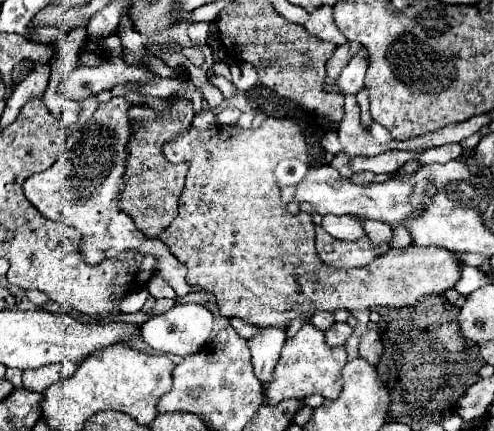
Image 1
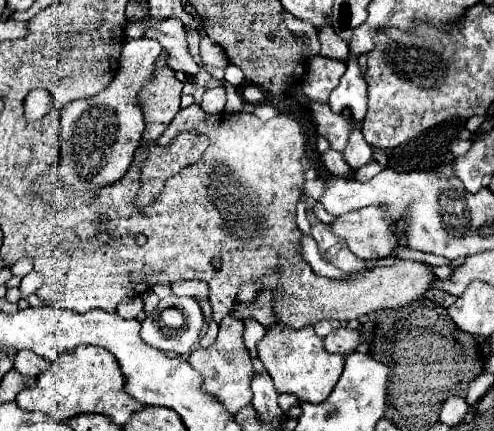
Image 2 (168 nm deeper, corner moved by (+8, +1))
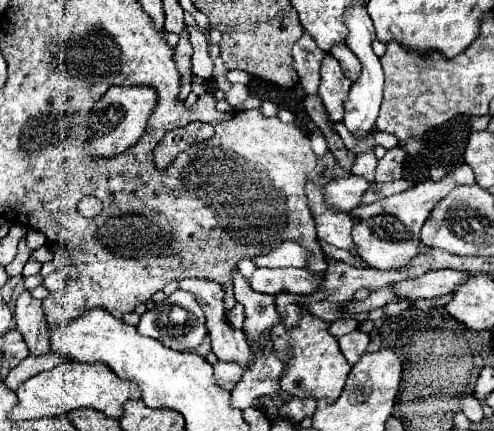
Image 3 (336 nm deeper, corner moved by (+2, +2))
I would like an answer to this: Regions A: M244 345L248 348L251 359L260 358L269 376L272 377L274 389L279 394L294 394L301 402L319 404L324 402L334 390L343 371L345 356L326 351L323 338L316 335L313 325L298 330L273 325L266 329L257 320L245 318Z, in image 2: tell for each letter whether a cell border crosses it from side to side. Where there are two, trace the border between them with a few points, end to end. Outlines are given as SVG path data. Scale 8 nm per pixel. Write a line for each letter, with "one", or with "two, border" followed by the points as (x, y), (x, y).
A: two, border (267, 329), (256, 344), (258, 357)

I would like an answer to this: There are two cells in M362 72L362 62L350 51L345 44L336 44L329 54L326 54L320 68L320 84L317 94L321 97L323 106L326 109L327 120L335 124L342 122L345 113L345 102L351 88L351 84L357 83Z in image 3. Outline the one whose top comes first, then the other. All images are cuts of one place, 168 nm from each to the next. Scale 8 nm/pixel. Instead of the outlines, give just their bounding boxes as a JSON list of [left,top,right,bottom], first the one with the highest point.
[[329,44,362,84],[317,54,351,124]]

